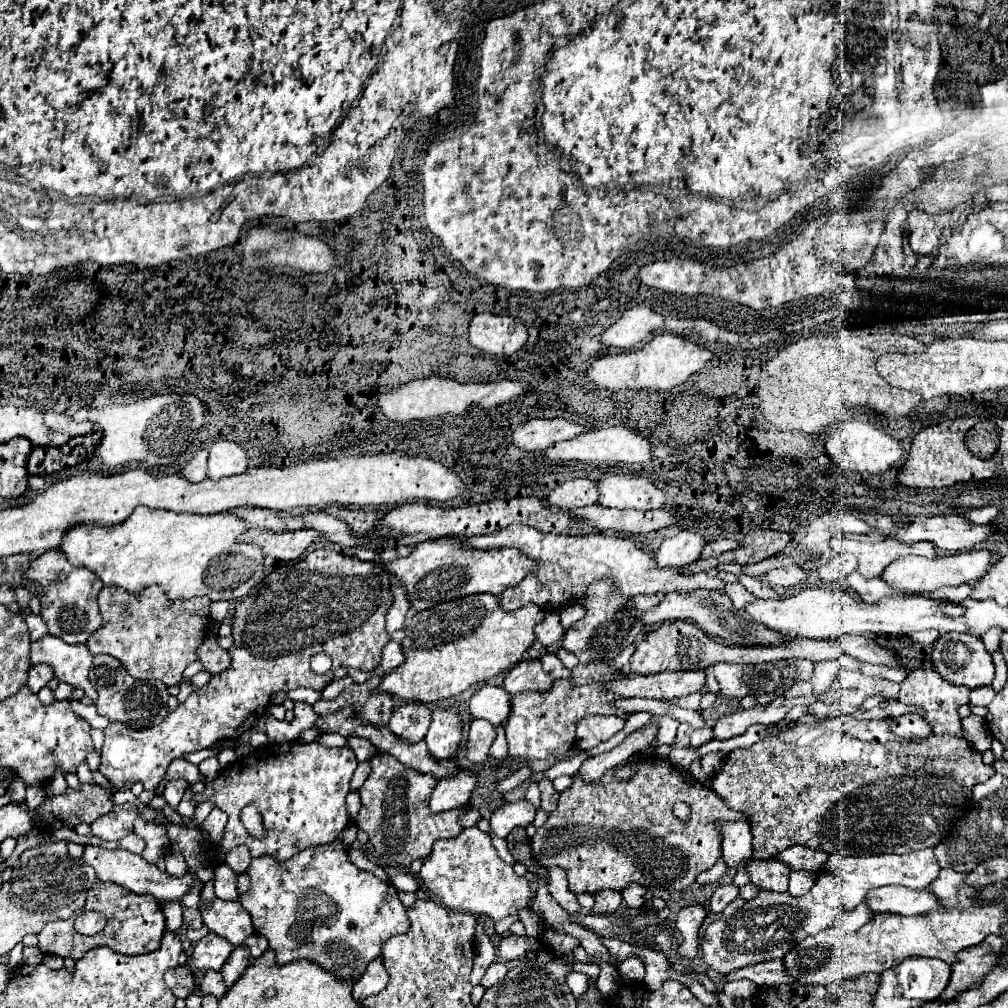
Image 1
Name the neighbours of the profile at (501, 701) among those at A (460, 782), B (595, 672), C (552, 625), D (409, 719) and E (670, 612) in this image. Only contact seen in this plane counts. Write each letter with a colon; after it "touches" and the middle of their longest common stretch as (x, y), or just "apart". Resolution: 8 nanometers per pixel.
A: apart
B: touches (510, 710)
C: apart
D: apart
E: apart

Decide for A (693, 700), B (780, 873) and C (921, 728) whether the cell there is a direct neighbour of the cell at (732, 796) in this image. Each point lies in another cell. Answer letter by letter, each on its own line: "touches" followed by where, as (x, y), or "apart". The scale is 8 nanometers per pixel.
A: apart
B: touches (765, 859)
C: touches (912, 738)

